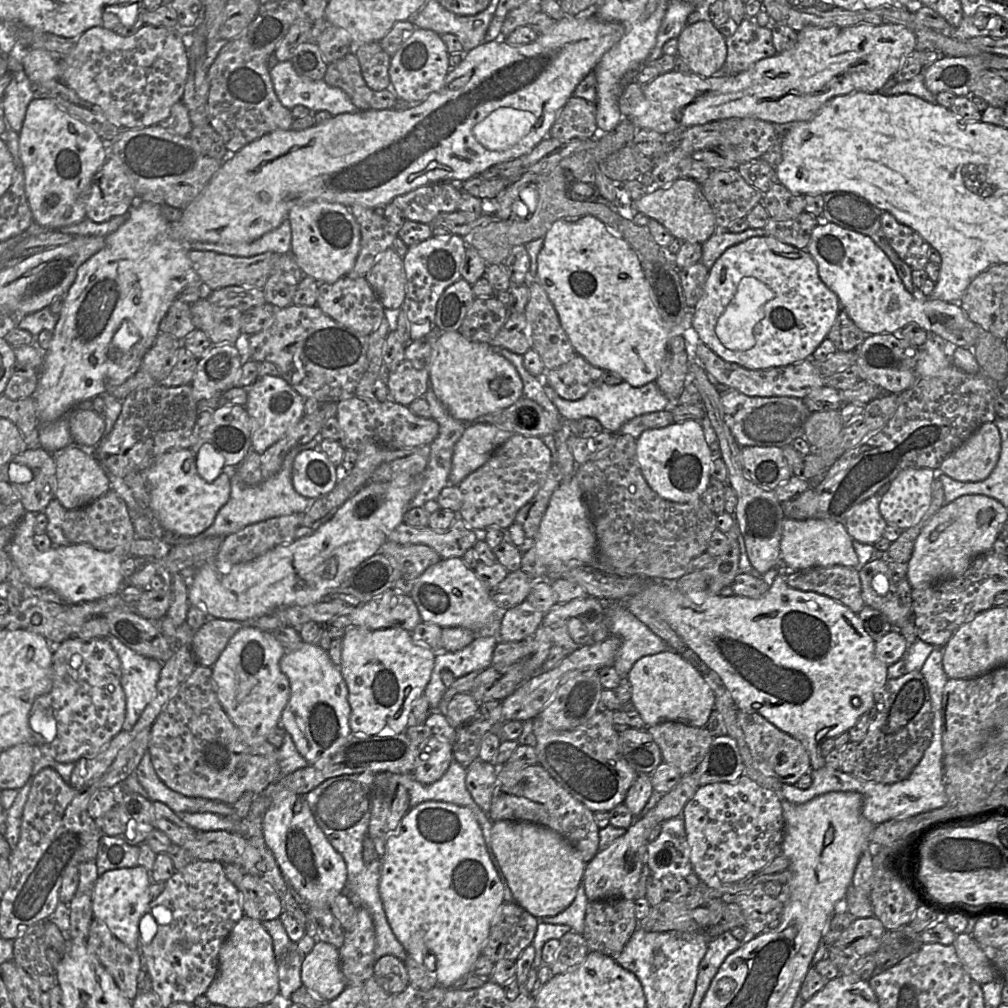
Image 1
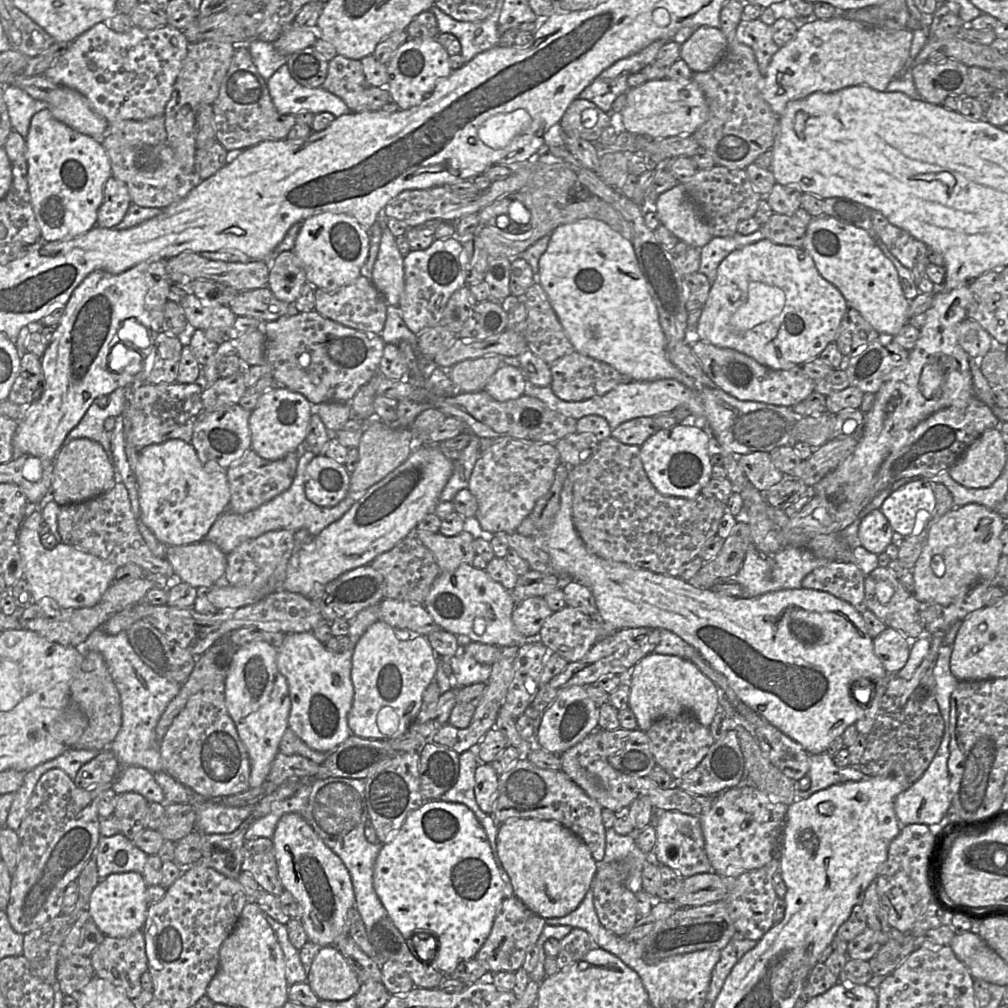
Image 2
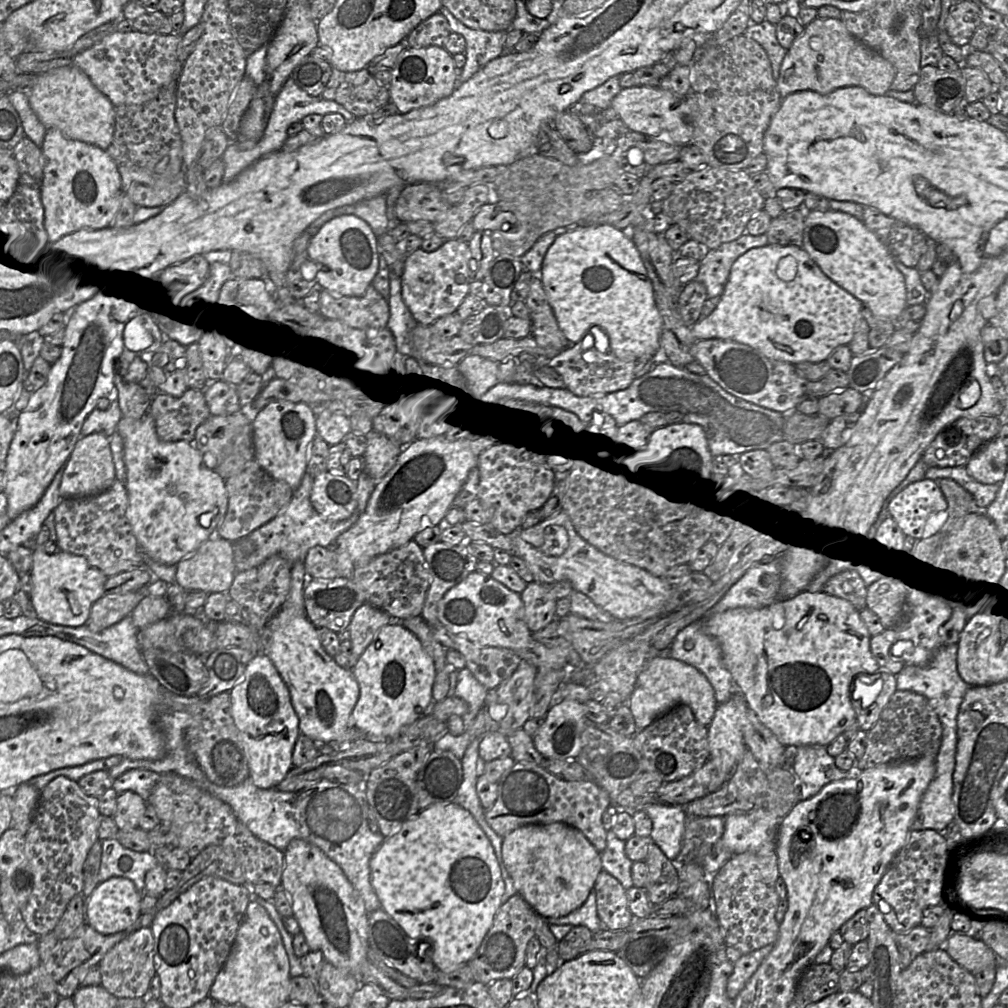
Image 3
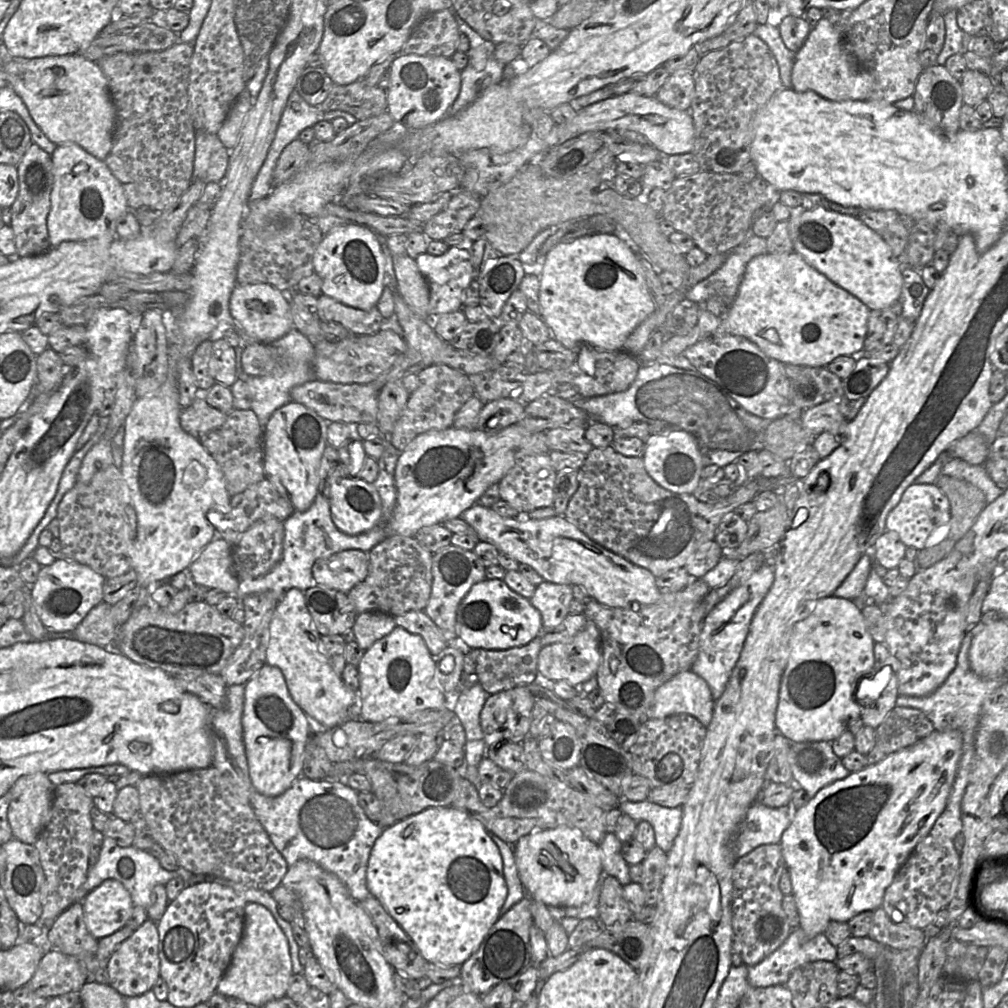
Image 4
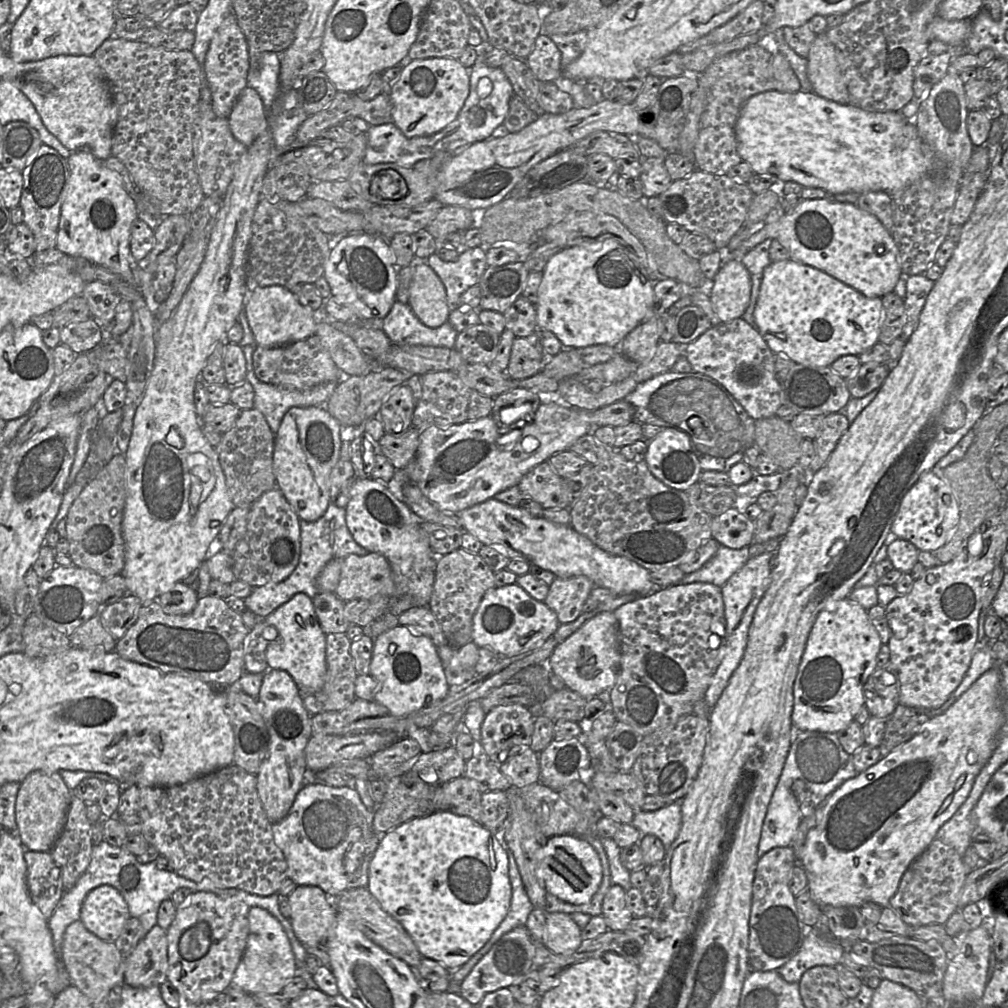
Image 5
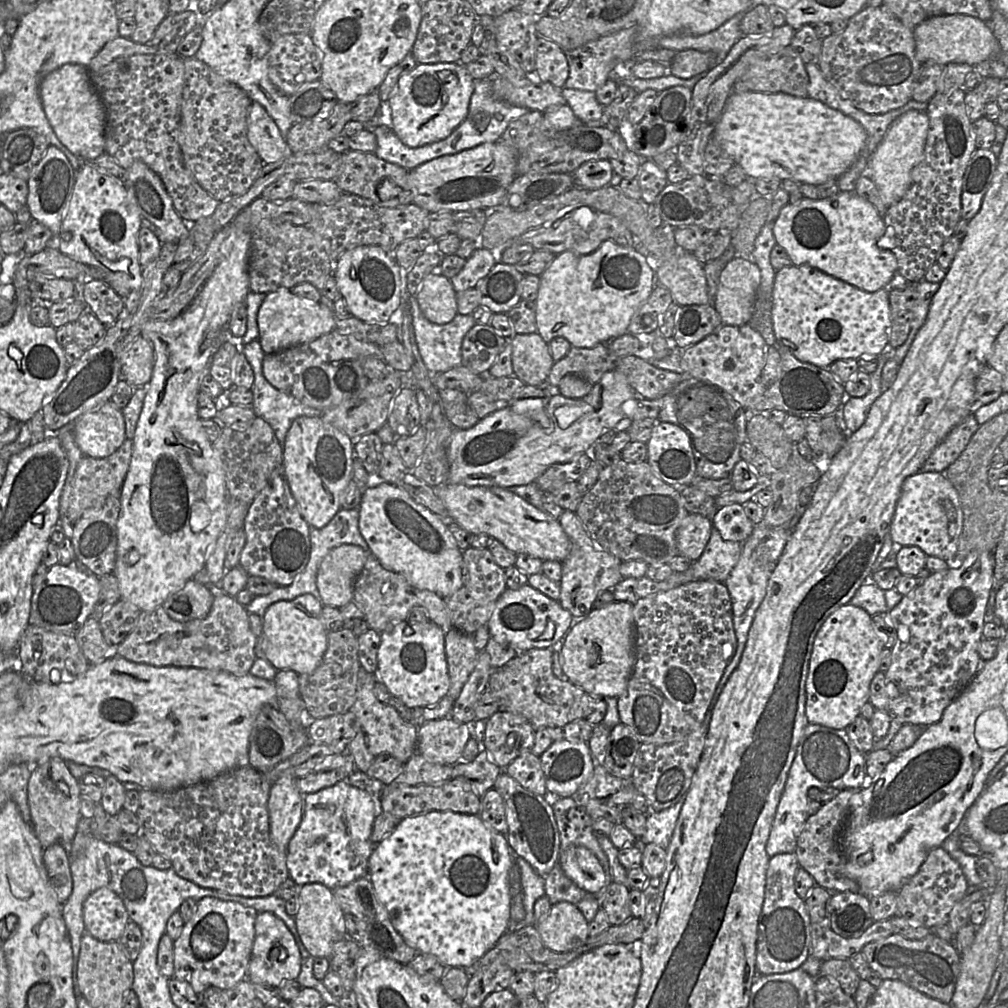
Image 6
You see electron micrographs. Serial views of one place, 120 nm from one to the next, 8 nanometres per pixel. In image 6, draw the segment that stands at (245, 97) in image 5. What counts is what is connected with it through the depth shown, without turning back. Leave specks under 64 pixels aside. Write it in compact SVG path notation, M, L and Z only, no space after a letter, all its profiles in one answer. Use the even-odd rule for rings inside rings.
M252 101L247 117L247 138L264 164L289 157L292 152L265 109Z

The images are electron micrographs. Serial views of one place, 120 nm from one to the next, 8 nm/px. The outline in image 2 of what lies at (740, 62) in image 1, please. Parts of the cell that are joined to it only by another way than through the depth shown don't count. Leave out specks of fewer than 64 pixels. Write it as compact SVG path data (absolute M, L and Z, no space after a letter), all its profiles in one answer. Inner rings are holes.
M742 19L736 28L735 39L753 49L759 70L764 75L772 56L779 50L773 40L772 27L760 19Z

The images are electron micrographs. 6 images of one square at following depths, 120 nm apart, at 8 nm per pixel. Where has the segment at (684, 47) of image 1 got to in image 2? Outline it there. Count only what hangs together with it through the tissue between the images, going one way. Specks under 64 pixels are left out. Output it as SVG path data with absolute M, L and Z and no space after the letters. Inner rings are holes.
M700 26L680 45L680 58L692 72L704 72L723 57L727 48L728 39L719 28Z

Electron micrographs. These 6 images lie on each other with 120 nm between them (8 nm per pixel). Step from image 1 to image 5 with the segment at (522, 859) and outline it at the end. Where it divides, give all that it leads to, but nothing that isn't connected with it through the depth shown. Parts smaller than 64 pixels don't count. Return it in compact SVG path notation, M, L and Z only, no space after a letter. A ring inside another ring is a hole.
M557 835L548 838L538 852L537 875L547 893L571 904L585 904L591 900L602 881L602 866L596 850L584 838Z

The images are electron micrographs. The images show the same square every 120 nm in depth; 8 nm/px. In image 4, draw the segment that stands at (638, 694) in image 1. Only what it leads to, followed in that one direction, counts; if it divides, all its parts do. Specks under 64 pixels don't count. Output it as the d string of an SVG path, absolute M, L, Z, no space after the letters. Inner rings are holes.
M686 670L657 688L647 719L685 713L695 717L708 728L714 704L715 700L707 682L692 670Z

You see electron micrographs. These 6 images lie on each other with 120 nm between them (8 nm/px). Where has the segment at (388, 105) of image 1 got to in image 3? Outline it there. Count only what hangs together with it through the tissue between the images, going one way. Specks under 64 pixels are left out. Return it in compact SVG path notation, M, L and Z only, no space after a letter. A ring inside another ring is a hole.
M332 68L322 97L340 104L355 118L372 114L390 102L388 88L380 85L367 68L353 72Z

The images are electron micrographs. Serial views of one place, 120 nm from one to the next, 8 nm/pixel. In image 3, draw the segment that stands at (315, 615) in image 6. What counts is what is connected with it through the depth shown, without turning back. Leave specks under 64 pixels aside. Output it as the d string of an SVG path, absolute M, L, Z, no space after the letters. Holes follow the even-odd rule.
M303 562L291 565L291 584L282 607L268 624L268 657L286 683L292 706L299 718L299 730L314 742L316 746L326 745L339 738L347 729L352 711L359 699L359 685L353 670L340 667L326 653L318 637L317 629L309 620L304 605L304 589L308 581Z

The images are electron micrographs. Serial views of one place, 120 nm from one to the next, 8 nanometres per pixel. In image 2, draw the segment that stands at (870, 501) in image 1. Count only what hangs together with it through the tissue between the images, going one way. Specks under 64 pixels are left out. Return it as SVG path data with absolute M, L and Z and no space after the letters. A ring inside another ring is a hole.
M880 509L871 511L860 522L858 540L869 552L884 553L892 543L894 530Z

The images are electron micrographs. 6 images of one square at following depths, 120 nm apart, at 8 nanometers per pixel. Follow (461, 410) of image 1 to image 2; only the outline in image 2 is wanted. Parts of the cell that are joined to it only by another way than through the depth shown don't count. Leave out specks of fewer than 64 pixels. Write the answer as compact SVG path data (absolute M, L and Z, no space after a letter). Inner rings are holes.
M502 364L491 376L484 390L497 401L519 398L526 390L526 378L521 369Z

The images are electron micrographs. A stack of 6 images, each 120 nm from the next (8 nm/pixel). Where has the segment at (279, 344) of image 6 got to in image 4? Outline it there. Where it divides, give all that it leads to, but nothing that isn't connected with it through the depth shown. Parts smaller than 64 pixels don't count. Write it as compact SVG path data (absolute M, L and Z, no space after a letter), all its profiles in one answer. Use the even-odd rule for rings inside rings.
M237 284L230 296L229 310L232 318L257 342L271 343L294 328L286 292L269 284Z

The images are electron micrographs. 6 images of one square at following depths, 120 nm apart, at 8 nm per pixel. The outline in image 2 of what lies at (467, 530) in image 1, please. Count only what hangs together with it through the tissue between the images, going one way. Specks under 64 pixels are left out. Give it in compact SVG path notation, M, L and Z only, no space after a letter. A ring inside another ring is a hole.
M415 531L418 539L435 557L440 573L454 572L463 564L471 565L476 556L474 537L463 531L459 535L447 537L428 531Z

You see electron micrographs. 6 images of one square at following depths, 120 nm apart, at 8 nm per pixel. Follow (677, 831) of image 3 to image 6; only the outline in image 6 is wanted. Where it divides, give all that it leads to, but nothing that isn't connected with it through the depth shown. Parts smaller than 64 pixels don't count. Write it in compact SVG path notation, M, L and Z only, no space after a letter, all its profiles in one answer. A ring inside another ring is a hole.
M678 801L667 809L647 813L646 831L641 838L638 838L640 845L655 843L667 849L683 805L684 801Z

